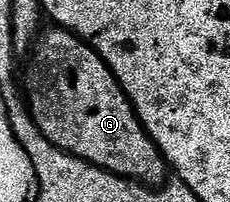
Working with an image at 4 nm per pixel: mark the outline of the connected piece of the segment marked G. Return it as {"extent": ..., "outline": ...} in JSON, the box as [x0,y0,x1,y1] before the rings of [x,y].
{"extent":[28,26,168,186],"outline":[[[57,26],[51,32],[43,31],[33,53],[35,64],[30,68],[30,84],[34,87],[34,97],[28,100],[28,111],[34,125],[42,131],[42,136],[52,142],[61,152],[87,160],[105,172],[115,172],[127,180],[137,180],[147,186],[161,186],[168,180],[168,165],[162,152],[155,146],[154,139],[134,112],[134,106],[126,97],[112,70],[98,57],[90,45],[85,44],[72,32]]]}

